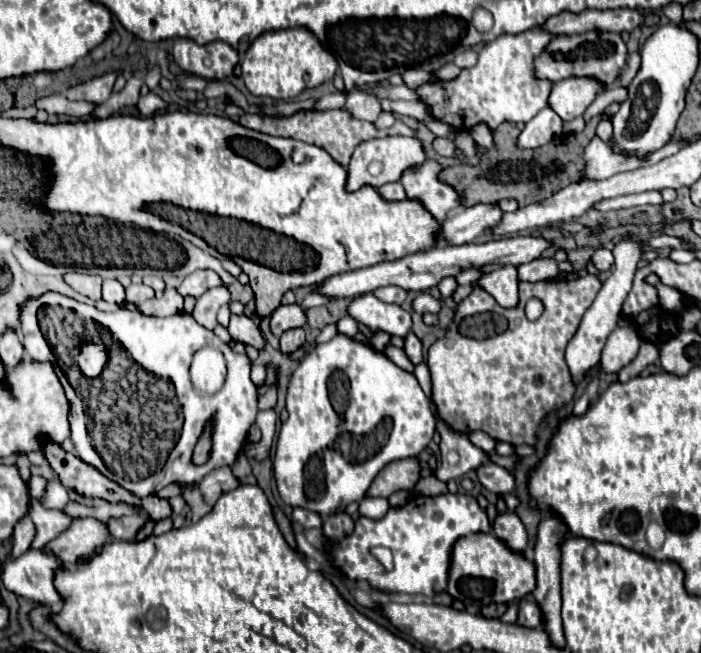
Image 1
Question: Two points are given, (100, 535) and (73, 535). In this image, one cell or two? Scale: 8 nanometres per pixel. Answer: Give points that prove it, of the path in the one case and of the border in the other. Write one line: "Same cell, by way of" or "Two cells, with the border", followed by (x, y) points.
Same cell, by way of (85, 539)

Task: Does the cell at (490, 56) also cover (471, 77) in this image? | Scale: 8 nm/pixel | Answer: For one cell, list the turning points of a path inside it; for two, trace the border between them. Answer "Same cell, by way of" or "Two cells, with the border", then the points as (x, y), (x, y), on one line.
Same cell, by way of (480, 67)

